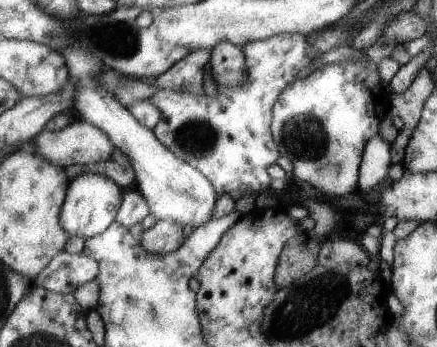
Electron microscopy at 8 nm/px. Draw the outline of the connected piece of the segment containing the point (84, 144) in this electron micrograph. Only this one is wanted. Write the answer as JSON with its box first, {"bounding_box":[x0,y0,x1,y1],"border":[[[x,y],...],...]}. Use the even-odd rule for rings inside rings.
{"bounding_box":[34,121,118,167],"border":[[[73,121],[59,131],[43,130],[34,138],[35,150],[42,158],[52,161],[58,166],[72,167],[74,165],[96,166],[106,161],[112,161],[112,156],[118,150],[117,144],[95,124],[90,121]]]}

